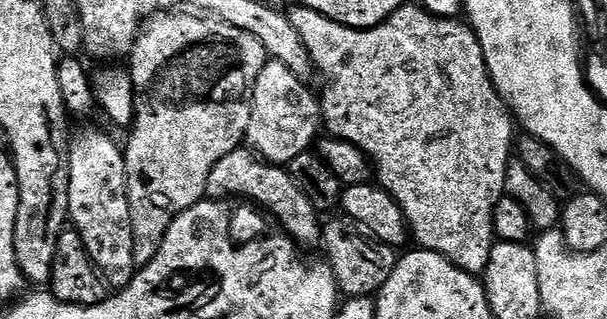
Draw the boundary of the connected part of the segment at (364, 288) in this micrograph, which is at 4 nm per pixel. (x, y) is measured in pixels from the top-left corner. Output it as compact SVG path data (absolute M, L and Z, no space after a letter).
M338 217L332 223L323 223L321 247L327 250L326 258L335 269L339 290L344 296L356 299L362 295L378 296L379 290L389 281L397 262L396 248L381 243L359 224L346 217Z

